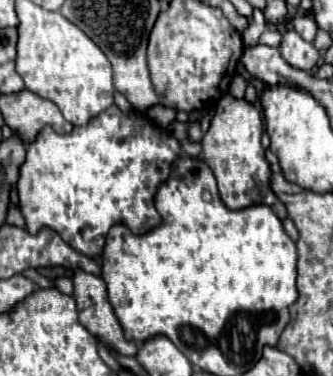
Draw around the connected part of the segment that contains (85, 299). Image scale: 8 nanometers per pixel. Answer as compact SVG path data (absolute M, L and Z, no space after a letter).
M74 271L74 299L78 305L80 323L108 347L114 347L122 355L136 357L138 347L124 339L116 315L108 303L104 279L90 275L86 271Z

